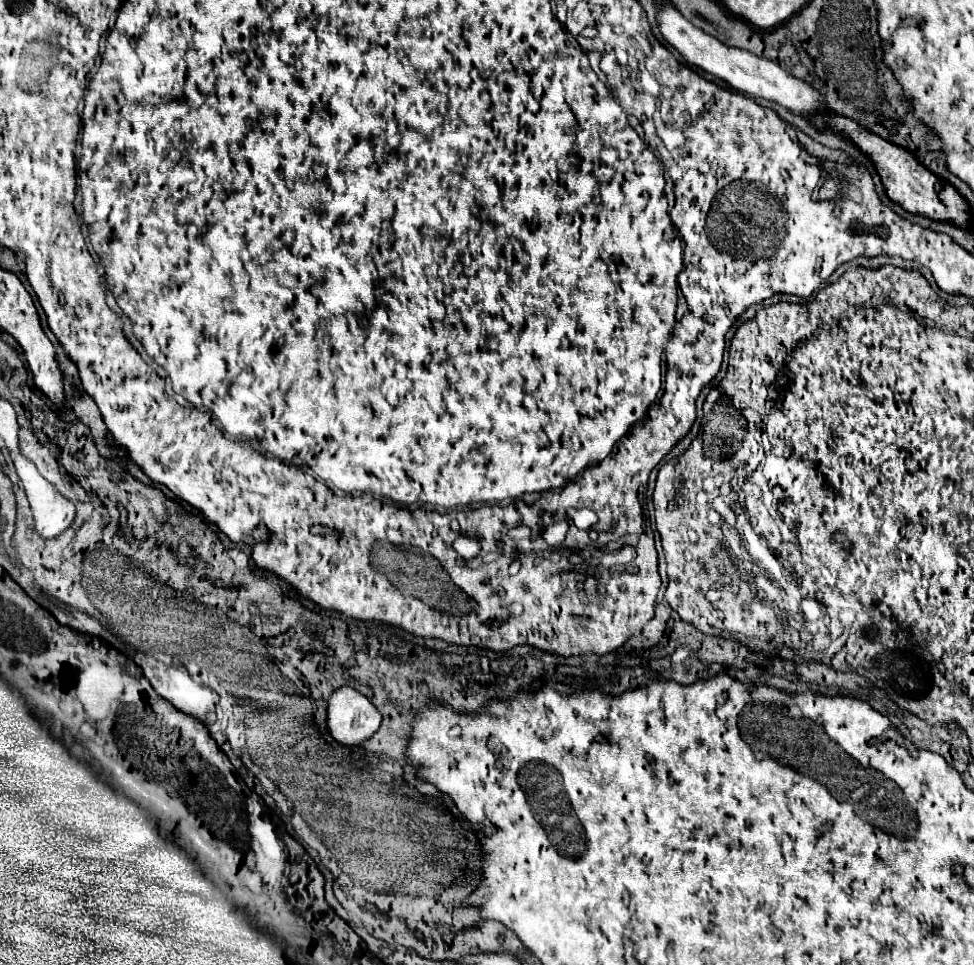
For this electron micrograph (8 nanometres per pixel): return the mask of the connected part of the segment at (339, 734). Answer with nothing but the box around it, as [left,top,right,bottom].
[328,688,380,746]

